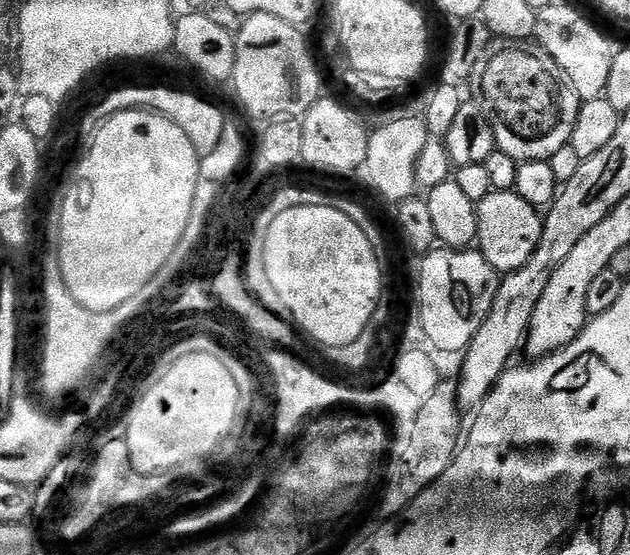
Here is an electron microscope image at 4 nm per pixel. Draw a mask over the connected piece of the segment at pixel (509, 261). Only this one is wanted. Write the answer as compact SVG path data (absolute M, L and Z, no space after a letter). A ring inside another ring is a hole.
M491 190L478 207L478 241L477 249L484 260L499 275L511 274L513 270L524 268L528 260L532 260L532 252L536 252L536 244L540 244L542 235L542 219L539 207L528 204L528 200L520 200L513 190Z

